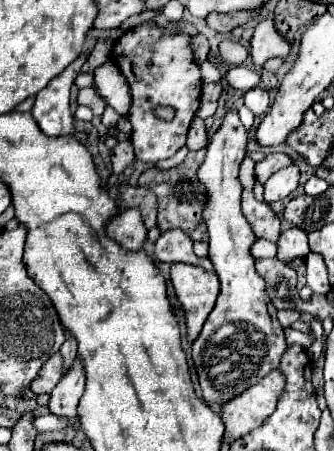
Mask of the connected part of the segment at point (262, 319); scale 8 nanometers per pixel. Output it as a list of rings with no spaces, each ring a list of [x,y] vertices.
[[[228,109],[218,131],[210,137],[206,159],[198,169],[198,181],[204,185],[206,197],[204,223],[210,235],[208,259],[220,277],[222,289],[214,311],[192,345],[192,359],[200,377],[204,401],[216,405],[222,405],[228,399],[240,395],[258,383],[266,373],[274,371],[286,347],[284,329],[276,319],[276,309],[270,309],[270,297],[266,293],[264,279],[254,269],[250,247],[256,241],[256,235],[252,233],[250,223],[240,209],[242,185],[238,171],[246,157],[246,143],[248,135],[238,119],[238,111]]]

